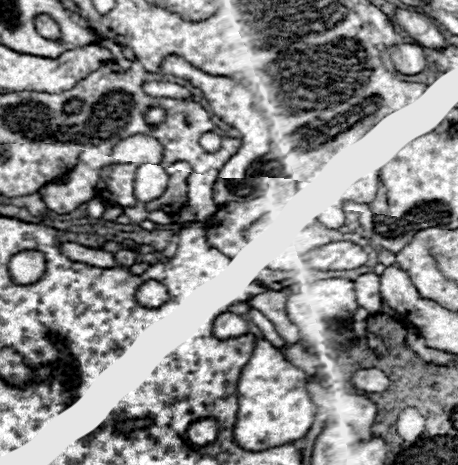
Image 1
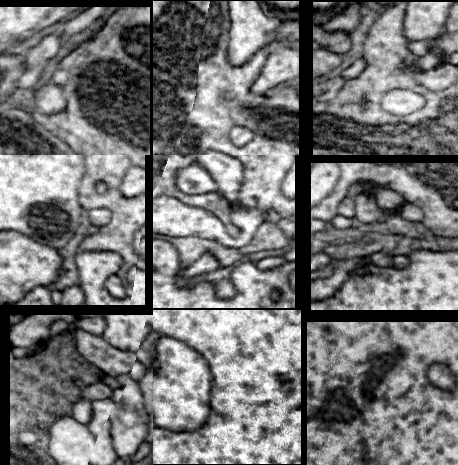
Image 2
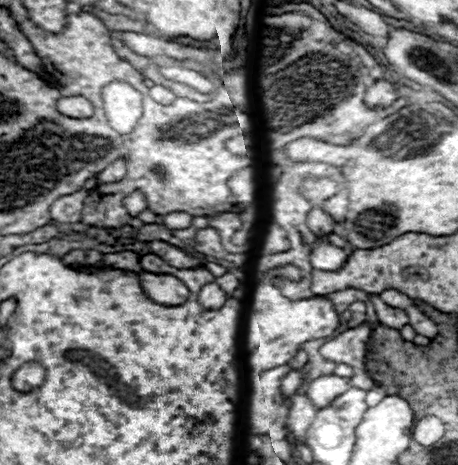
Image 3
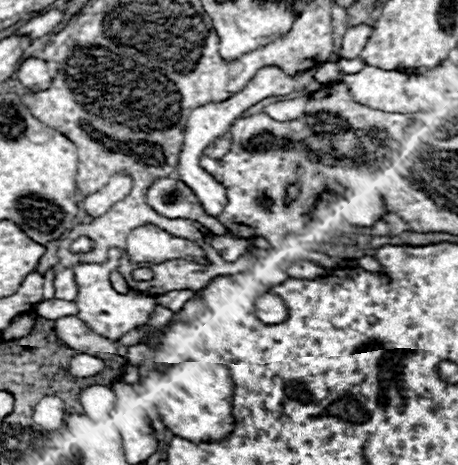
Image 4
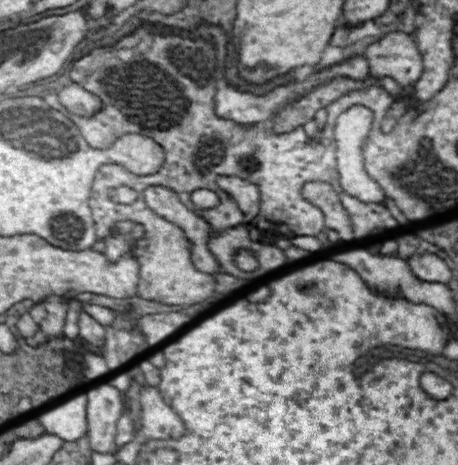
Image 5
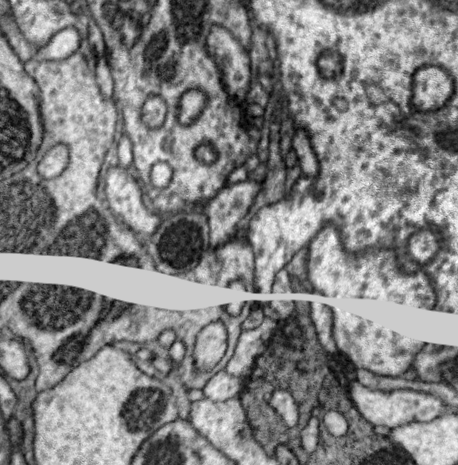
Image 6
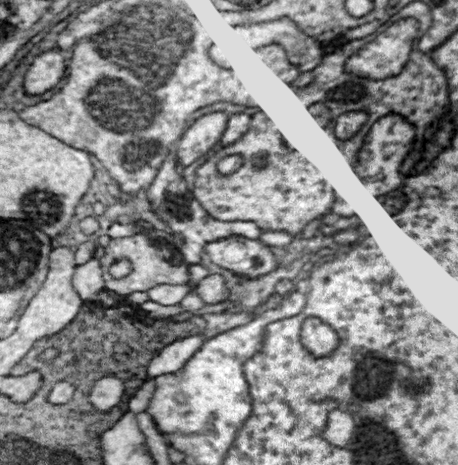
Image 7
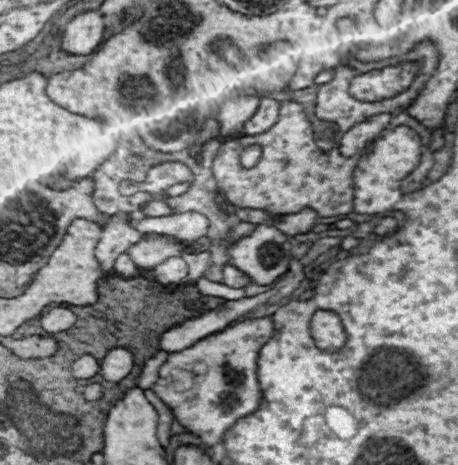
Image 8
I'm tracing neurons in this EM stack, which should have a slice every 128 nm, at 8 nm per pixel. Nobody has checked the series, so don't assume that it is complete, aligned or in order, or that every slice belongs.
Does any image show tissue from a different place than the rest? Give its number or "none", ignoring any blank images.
none

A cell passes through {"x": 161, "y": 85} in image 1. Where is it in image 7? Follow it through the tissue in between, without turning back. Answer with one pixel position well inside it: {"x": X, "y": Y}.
{"x": 239, "y": 124}

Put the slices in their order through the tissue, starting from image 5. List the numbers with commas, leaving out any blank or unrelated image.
5, 3, 2, 4, 1, 6, 7, 8

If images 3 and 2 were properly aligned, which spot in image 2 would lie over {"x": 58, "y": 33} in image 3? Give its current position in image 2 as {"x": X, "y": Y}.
{"x": 418, "y": 30}

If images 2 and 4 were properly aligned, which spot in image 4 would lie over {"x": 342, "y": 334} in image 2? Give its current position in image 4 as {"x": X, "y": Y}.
{"x": 325, "y": 333}

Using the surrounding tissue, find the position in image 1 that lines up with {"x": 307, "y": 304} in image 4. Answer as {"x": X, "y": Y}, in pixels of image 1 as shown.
{"x": 114, "y": 289}

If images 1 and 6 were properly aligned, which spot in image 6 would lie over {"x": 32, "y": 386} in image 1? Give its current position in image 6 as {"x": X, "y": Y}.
{"x": 441, "y": 101}

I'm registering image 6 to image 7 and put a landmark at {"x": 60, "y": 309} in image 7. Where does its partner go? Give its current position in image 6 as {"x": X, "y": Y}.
{"x": 234, "y": 412}

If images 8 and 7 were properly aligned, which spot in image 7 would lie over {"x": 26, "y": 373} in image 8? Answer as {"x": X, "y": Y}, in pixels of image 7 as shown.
{"x": 16, "y": 414}

